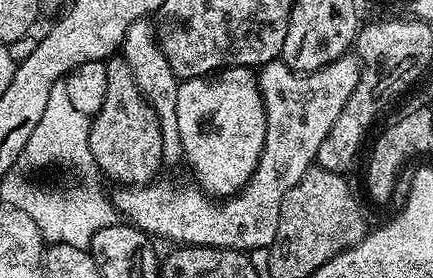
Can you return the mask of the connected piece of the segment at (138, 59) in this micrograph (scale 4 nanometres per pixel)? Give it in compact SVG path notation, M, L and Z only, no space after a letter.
M145 18L134 22L130 30L126 30L126 38L122 45L124 61L130 66L130 74L138 84L138 90L150 102L150 106L158 116L158 130L162 132L162 158L164 164L181 163L184 160L182 142L178 138L178 78L170 70L170 62L166 62L166 54L156 41L156 29L151 19Z

